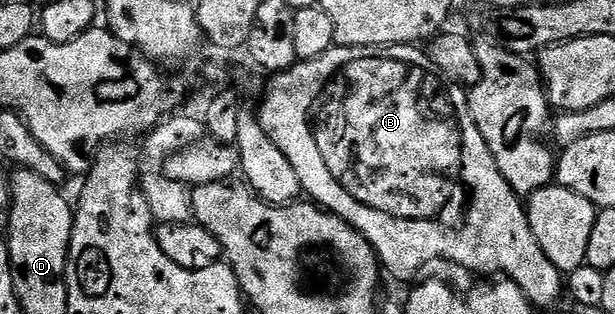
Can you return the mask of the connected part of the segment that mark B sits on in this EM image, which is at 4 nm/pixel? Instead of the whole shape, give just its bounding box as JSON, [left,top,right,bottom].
[314,57,464,220]

